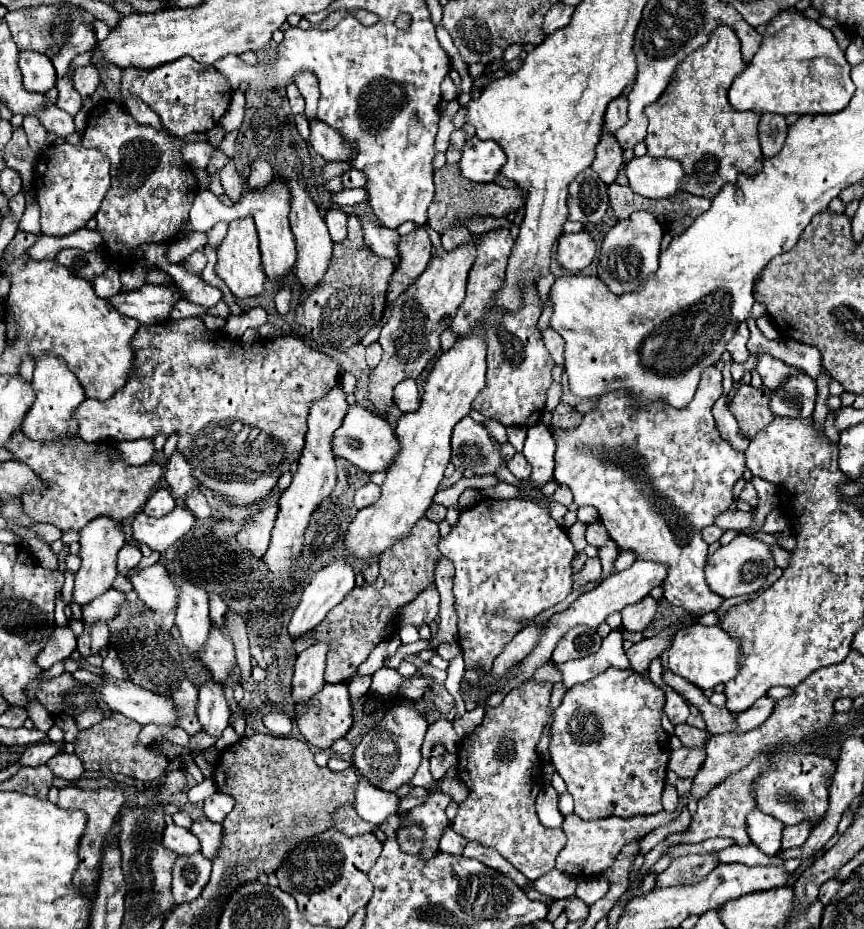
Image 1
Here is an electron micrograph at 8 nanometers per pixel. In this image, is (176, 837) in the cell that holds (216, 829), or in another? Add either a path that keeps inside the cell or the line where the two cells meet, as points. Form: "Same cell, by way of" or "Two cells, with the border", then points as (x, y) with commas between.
Two cells, with the border (189, 829), (189, 831), (192, 834), (194, 834), (196, 838), (198, 838), (199, 845), (201, 848), (200, 851)

